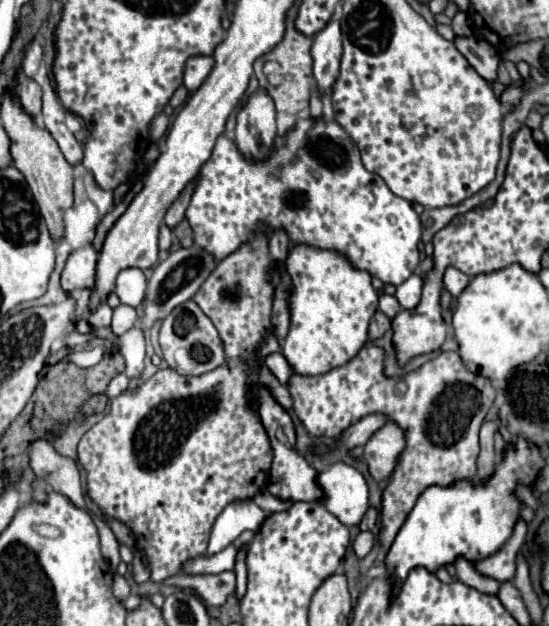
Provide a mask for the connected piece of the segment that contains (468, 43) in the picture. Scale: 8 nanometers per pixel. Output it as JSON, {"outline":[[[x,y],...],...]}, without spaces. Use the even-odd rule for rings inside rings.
{"outline":[[[456,38],[458,52],[470,62],[470,66],[488,82],[496,82],[496,68],[500,64],[500,54],[496,48],[492,48],[488,42],[480,38]]]}

